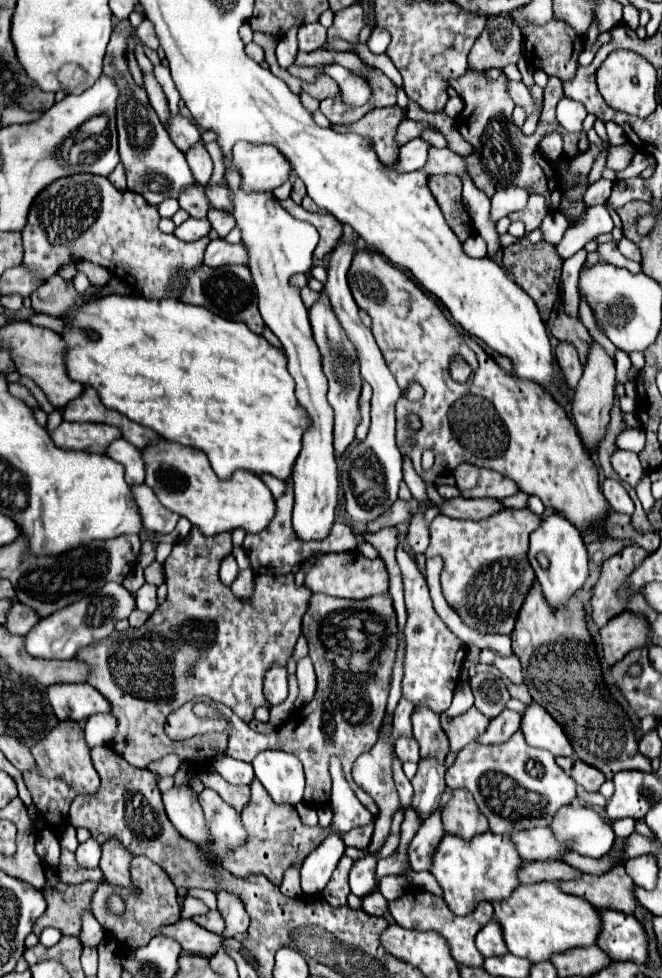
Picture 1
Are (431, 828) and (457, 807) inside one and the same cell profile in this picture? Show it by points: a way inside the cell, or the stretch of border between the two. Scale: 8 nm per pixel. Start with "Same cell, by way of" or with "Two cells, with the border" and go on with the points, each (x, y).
Two cells, with the border (446, 833), (446, 829), (443, 825), (441, 809), (444, 809), (445, 805), (452, 799), (453, 789)

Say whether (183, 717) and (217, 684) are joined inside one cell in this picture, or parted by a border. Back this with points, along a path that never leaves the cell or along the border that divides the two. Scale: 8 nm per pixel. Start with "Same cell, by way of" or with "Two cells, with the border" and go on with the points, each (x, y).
Two cells, with the border (165, 725), (167, 717), (173, 711), (199, 697), (208, 697), (209, 701), (225, 705)

